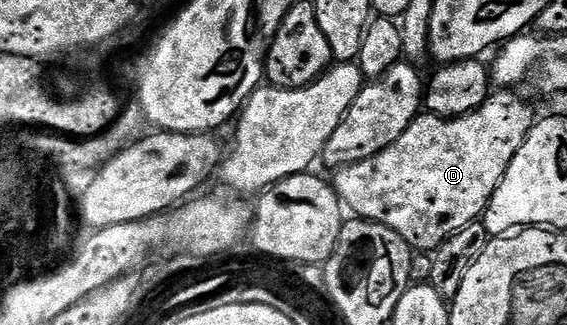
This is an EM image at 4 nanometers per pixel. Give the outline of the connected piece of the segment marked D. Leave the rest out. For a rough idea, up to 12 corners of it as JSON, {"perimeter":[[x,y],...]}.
{"perimeter":[[497,89],[418,114],[331,179],[358,219],[432,253],[478,222],[535,114]]}

